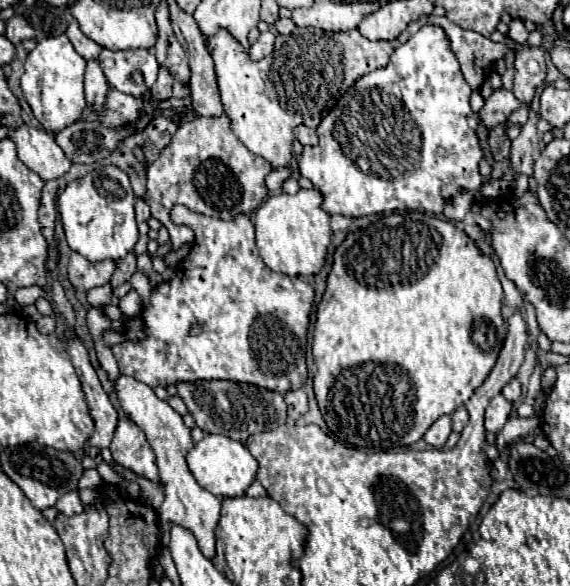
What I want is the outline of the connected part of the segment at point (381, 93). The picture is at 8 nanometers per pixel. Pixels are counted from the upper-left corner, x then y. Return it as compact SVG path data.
M429 25L421 27L405 45L401 45L385 69L359 77L317 127L325 173L317 175L315 187L325 197L325 213L343 217L393 211L441 215L447 199L461 191L479 189L483 183L479 173L483 149L477 137L479 117L469 107L469 95L471 87L463 79L455 55L449 51L445 33L439 27Z

